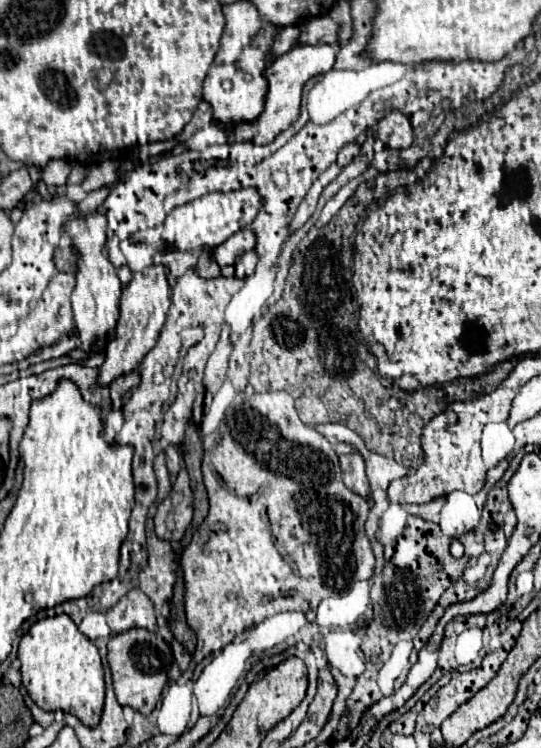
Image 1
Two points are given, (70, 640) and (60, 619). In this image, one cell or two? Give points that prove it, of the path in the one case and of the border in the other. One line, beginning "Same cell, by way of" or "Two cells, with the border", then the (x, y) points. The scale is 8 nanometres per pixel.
Same cell, by way of (70, 629)

